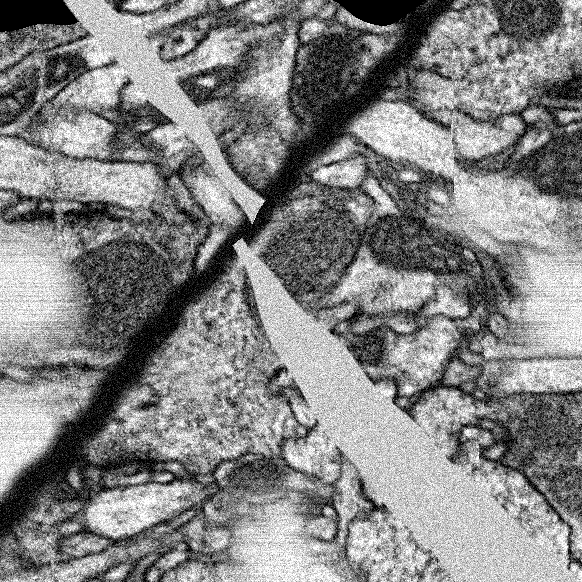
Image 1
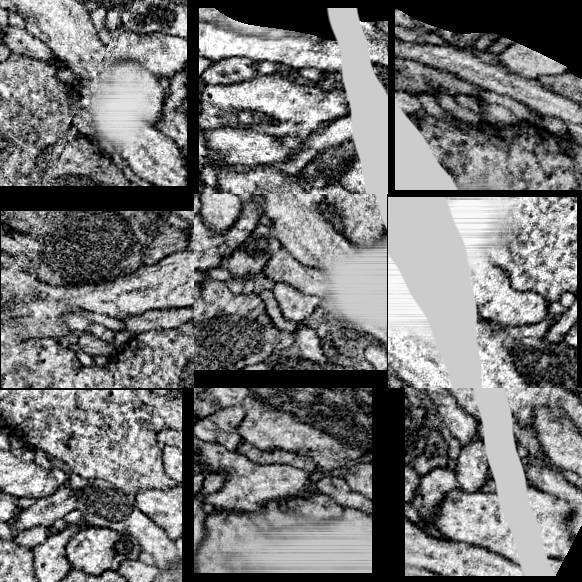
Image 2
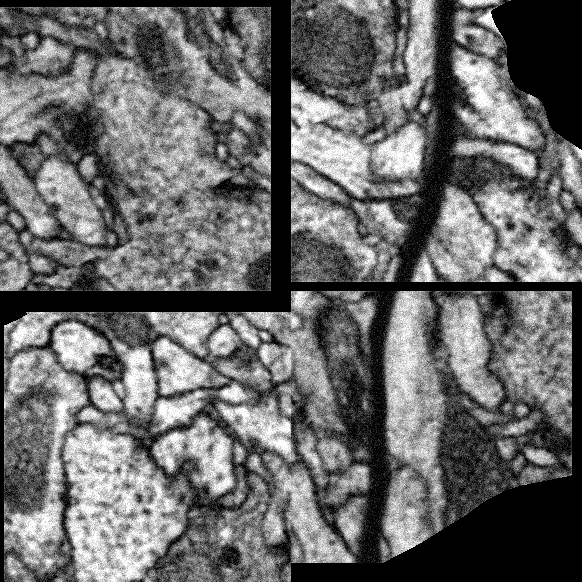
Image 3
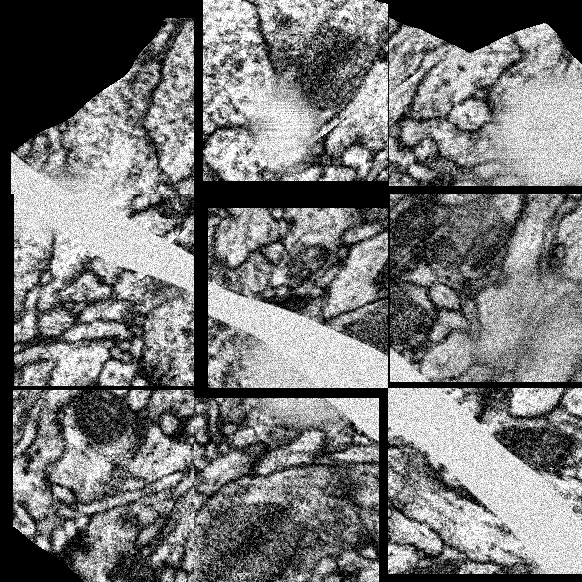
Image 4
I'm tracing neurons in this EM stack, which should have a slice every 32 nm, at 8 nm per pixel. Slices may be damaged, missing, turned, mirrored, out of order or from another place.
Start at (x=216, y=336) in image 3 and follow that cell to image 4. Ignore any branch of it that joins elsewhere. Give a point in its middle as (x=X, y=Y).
(x=273, y=252)

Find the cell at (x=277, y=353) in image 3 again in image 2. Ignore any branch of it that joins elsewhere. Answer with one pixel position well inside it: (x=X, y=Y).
(x=219, y=429)

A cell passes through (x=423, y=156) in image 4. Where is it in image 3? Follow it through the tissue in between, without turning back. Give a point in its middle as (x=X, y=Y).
(x=336, y=456)

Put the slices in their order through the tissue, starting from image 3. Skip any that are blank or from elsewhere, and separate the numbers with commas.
3, 2, 1, 4

